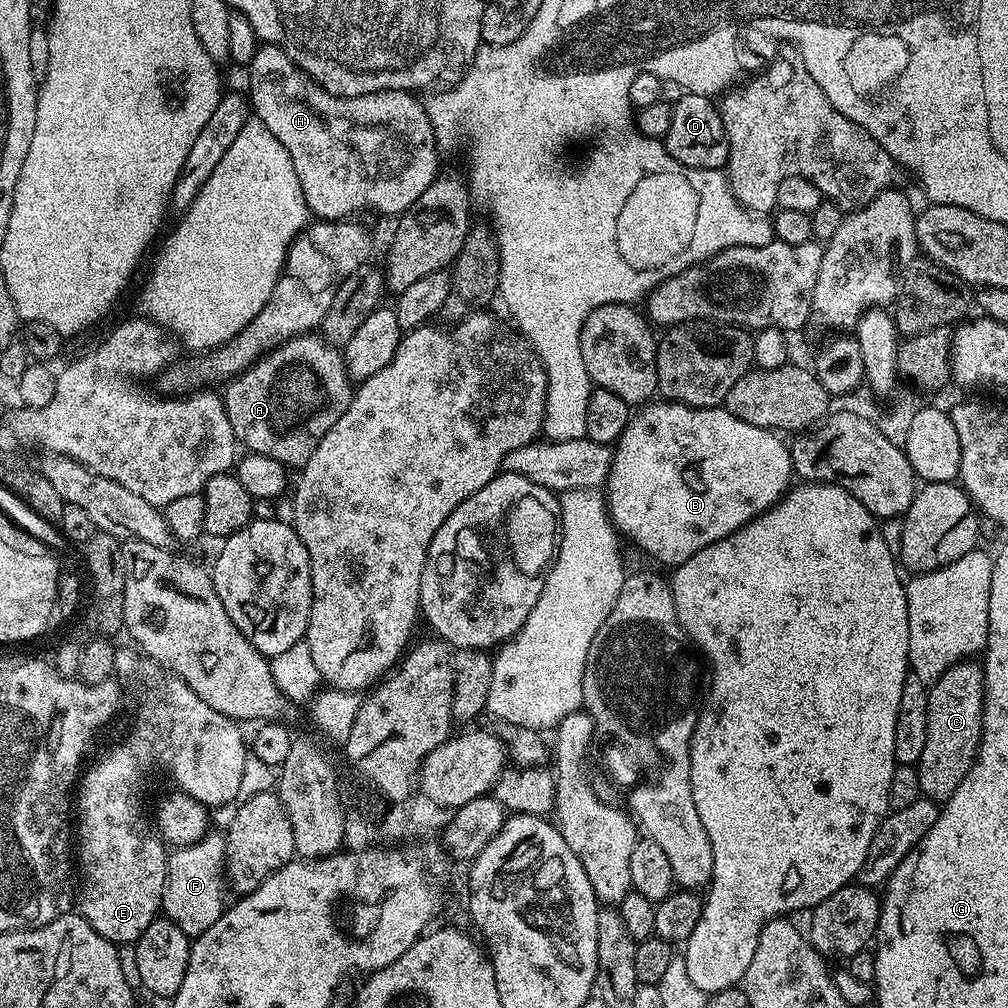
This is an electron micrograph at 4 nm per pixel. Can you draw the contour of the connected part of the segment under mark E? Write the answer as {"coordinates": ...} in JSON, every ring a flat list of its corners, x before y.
{"coordinates":[[127,647,116,649,114,676,136,699,132,729,121,744,106,749,89,768,87,765,74,792,78,912,102,938,117,946,135,945,146,926,158,919,164,902,169,853,149,813,144,813,148,779,161,772,172,779,175,791,215,810,219,804,237,799,242,770,250,755,237,721,206,706,167,668,161,668,135,647]]}

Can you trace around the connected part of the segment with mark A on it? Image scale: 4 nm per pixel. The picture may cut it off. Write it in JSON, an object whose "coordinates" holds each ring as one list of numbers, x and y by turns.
{"coordinates":[[316,334,294,336,256,360,240,376,234,376,222,388,224,409,230,418,237,441,244,444,249,453,257,452,274,458,288,470,299,470,314,454,318,442,342,418,346,406,350,406,354,391,353,381,348,378,344,358,339,348,333,348,327,340]]}

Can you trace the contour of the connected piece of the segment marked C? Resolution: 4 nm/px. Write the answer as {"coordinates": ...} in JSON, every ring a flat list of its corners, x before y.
{"coordinates":[[962,659,959,663,951,665,936,682,929,687,928,690,928,721,926,722,926,747,922,749,922,758,919,764,915,765,918,774,918,782,920,783,921,793,927,799,937,802,946,802,954,794,954,790,958,790,958,785,962,782,962,778,966,778,966,774,972,769,972,763,976,760,976,755,980,749,980,739,984,731,982,730,982,716,984,714,984,669,979,663,974,663,971,659]]}

